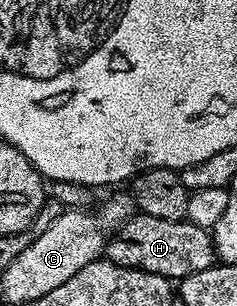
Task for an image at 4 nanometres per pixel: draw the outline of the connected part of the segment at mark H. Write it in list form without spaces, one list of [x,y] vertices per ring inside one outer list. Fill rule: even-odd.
[[[138,211],[125,221],[106,245],[105,260],[120,267],[132,267],[167,279],[196,275],[216,263],[211,230],[196,227],[188,220],[156,219],[156,215]]]

